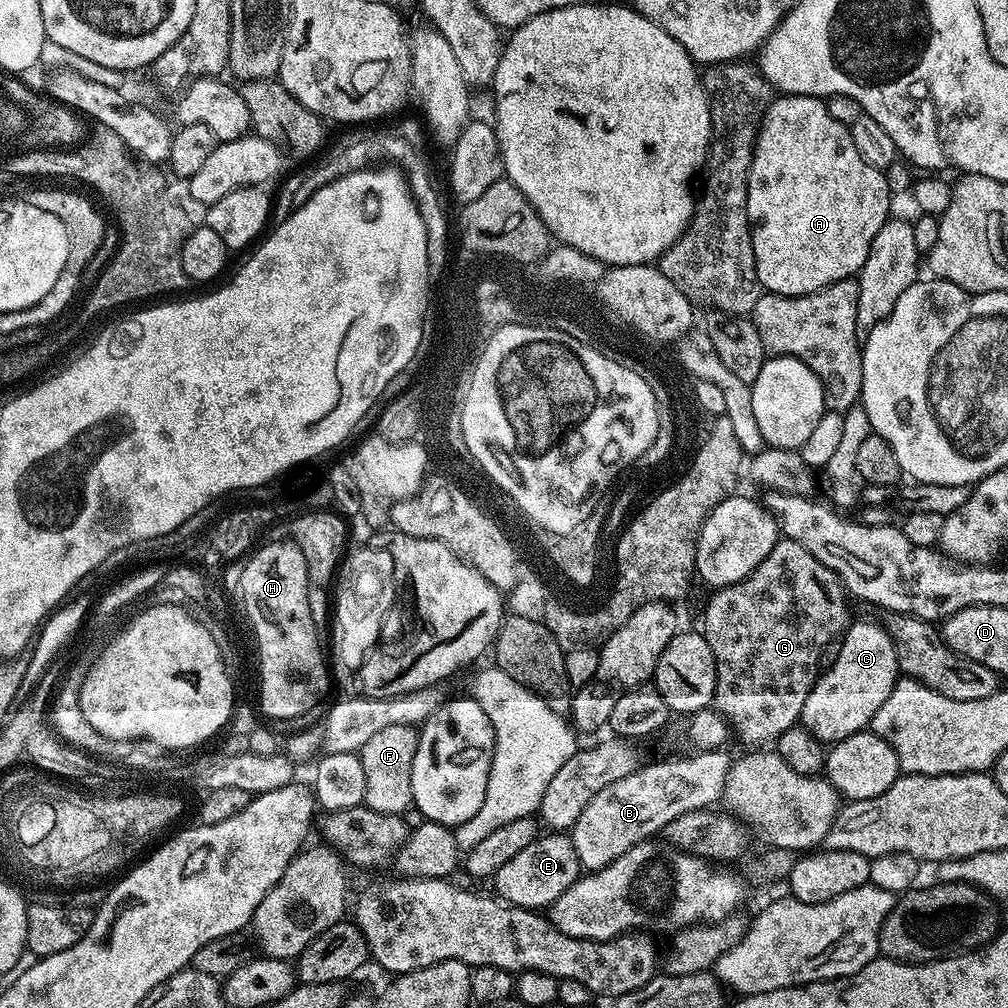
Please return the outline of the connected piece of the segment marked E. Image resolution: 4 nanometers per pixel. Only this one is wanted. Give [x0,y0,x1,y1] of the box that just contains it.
[494,830,580,910]

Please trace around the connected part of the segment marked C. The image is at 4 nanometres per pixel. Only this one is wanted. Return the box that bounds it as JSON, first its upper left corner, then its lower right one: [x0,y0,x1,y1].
[799,623,901,746]

